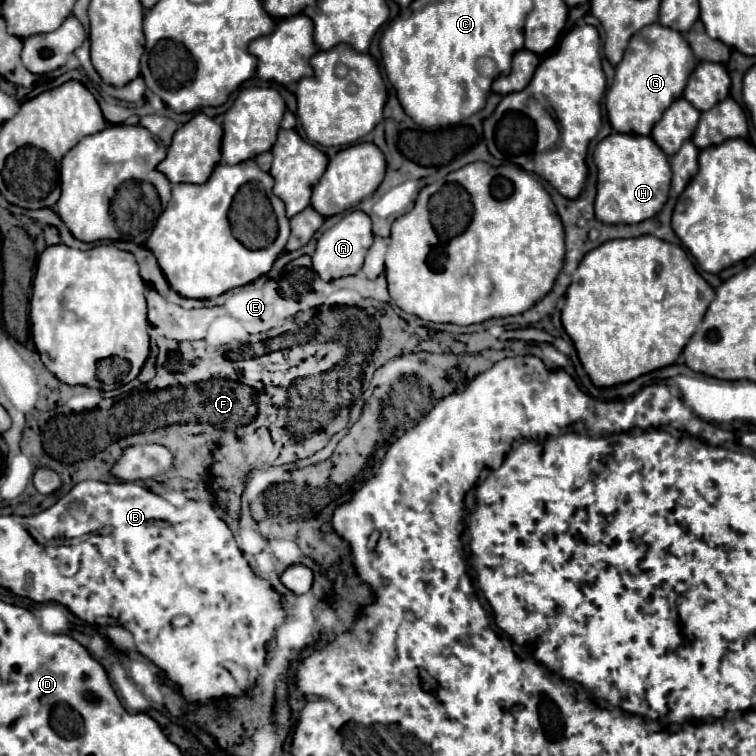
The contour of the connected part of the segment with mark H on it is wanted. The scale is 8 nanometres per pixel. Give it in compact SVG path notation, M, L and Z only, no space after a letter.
M611 133L597 145L593 161L597 165L597 219L603 223L639 223L661 211L671 187L671 167L651 137Z

